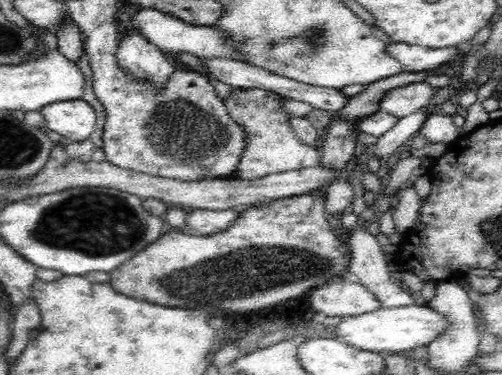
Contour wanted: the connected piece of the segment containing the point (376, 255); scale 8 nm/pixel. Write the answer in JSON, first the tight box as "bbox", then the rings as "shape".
{"bbox":[347,218,417,308],"shape":[[[348,218],[347,221],[350,225],[348,238],[351,251],[349,272],[352,276],[358,276],[362,281],[361,285],[368,288],[384,308],[398,308],[414,305],[417,301],[417,295],[413,294],[410,289],[401,290],[394,284],[392,278],[390,278],[384,256],[382,255],[380,238],[372,235],[366,227],[358,225],[355,218]]]}

